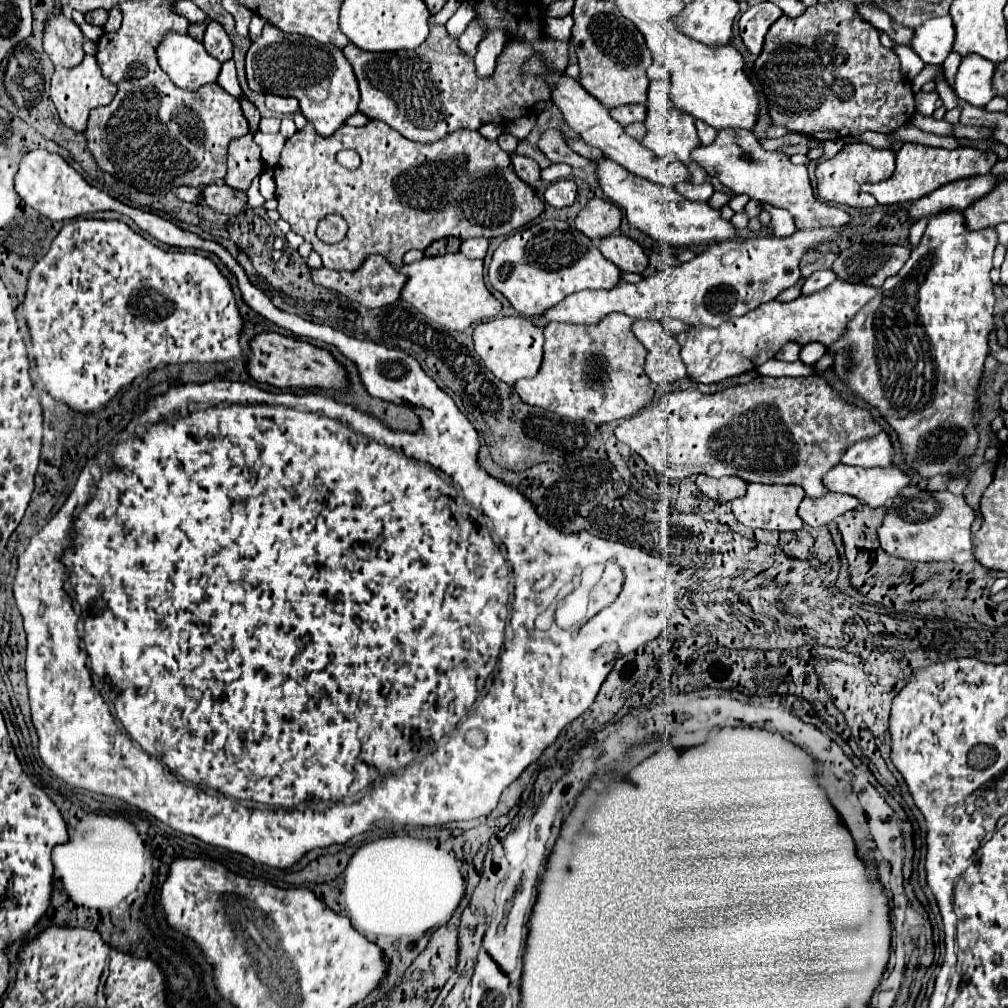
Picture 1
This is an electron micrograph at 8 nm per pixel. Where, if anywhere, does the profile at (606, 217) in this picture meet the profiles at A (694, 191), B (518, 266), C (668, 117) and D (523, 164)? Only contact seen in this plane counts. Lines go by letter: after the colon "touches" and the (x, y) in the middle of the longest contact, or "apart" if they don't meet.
A: apart
B: touches (584, 234)
C: apart
D: apart

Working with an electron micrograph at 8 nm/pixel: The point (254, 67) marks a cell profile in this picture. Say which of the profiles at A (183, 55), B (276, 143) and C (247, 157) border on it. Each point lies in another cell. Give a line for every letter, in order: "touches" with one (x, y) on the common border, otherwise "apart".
A: apart
B: apart
C: apart

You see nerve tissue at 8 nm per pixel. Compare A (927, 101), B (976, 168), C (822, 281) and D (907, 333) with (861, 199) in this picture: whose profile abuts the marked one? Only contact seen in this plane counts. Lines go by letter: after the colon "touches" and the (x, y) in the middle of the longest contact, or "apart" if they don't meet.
A: apart
B: touches (878, 181)
C: apart
D: apart

